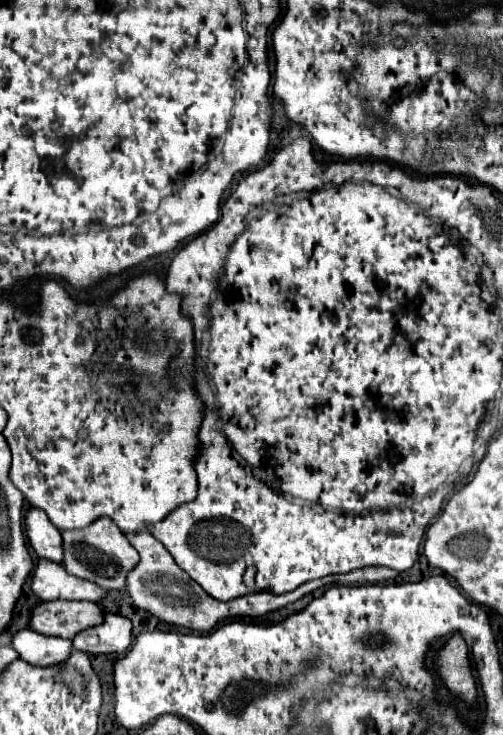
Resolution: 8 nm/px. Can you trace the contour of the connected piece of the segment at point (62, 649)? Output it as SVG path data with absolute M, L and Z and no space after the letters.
M33 629L19 631L13 637L11 645L17 647L21 659L25 659L27 663L33 663L33 665L59 665L73 651L71 639L39 635Z

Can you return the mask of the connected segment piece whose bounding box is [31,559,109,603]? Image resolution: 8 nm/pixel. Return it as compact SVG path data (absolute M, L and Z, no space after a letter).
M39 559L33 581L31 581L31 589L43 601L69 599L69 601L97 603L97 601L105 599L109 593L107 589L99 587L97 583L69 575L63 565L51 563L47 559Z

